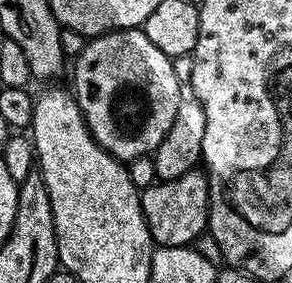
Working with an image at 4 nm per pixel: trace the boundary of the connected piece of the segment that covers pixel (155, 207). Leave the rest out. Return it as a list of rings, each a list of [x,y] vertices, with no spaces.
[[[194,169],[175,177],[152,183],[141,191],[141,208],[157,247],[187,247],[206,234],[209,225],[209,176]]]

